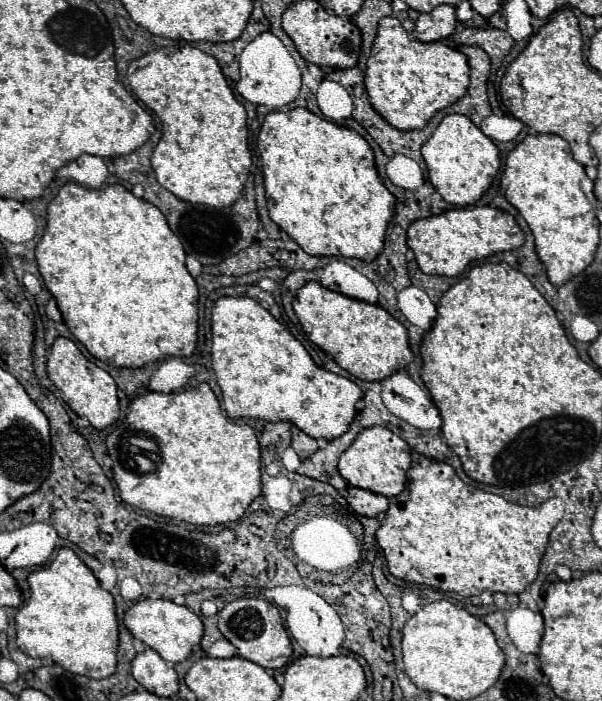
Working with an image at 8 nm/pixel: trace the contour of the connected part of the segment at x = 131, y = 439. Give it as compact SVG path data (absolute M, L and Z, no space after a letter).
M207 383L187 391L155 393L137 397L119 429L107 437L107 455L115 461L113 479L119 495L133 507L191 525L221 525L237 521L247 505L261 495L259 441L249 425L231 423Z

